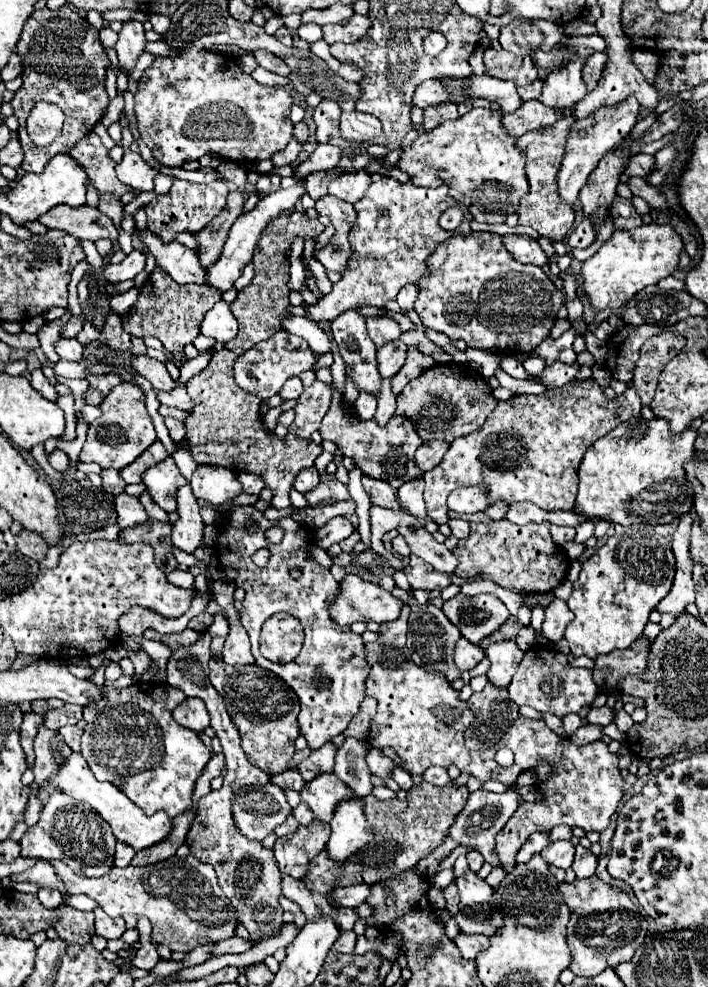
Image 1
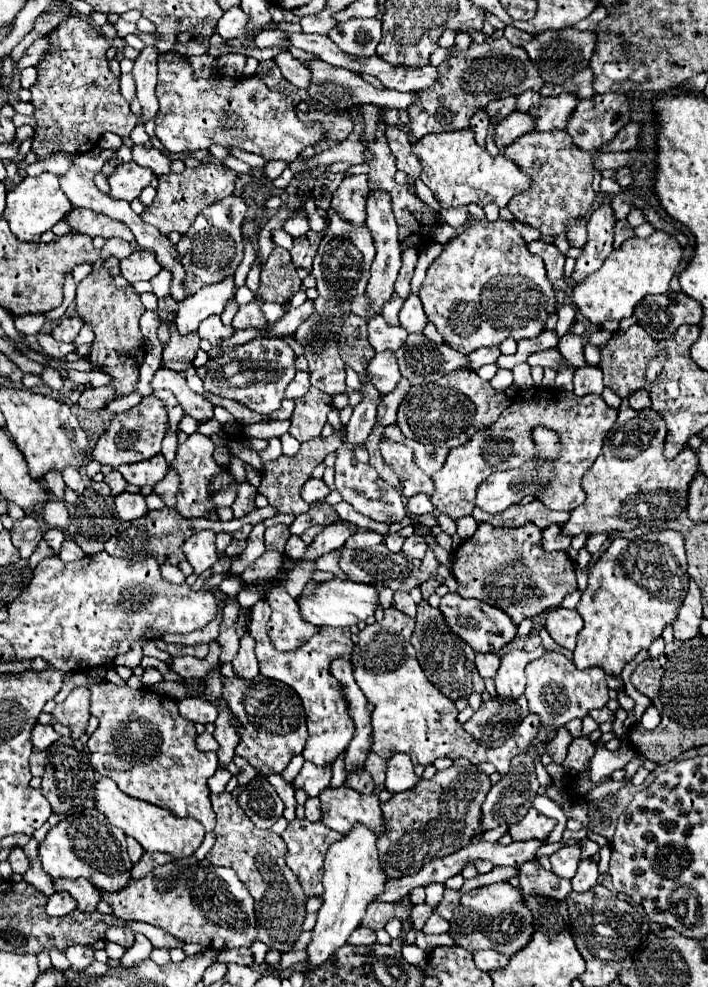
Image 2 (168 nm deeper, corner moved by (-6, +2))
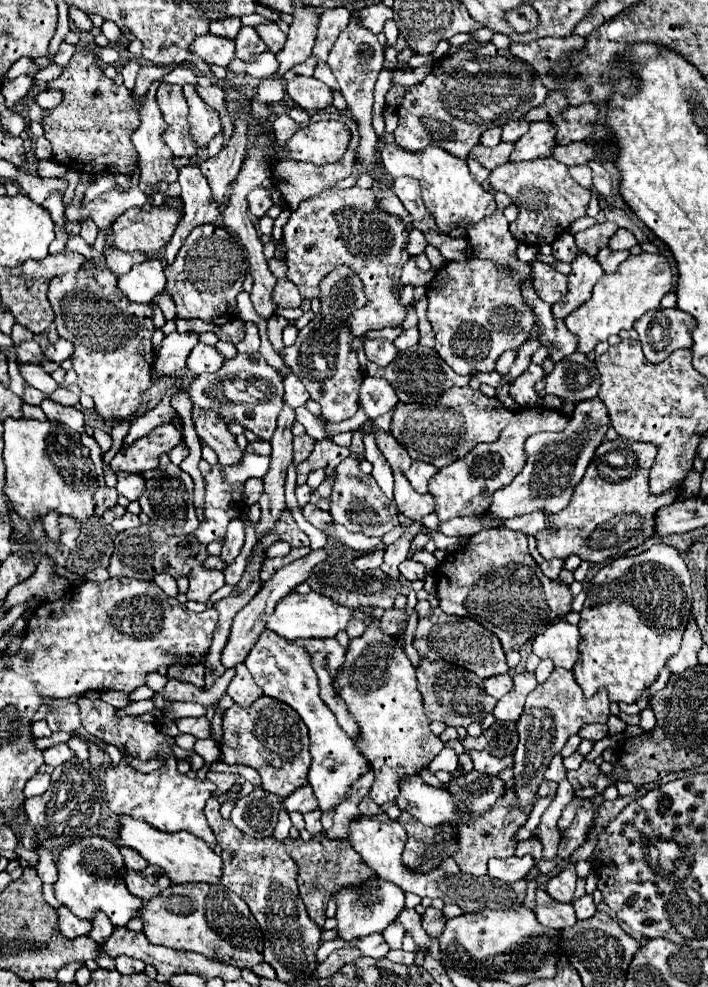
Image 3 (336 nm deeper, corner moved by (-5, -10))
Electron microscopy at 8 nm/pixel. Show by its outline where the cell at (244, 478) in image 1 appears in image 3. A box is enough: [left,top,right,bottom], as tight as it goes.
[220,518,244,564]

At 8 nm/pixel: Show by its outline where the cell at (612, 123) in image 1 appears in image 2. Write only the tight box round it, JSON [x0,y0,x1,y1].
[565,92,629,156]

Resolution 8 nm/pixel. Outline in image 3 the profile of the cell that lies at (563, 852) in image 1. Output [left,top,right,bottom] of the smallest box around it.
[546,864,578,902]

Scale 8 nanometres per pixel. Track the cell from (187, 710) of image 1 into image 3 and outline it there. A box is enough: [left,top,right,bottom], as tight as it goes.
[176,716,210,738]

